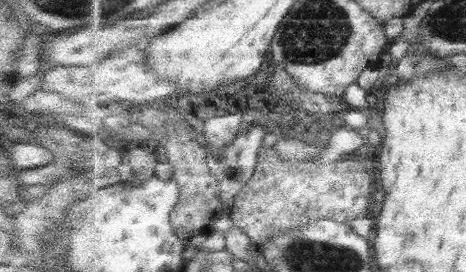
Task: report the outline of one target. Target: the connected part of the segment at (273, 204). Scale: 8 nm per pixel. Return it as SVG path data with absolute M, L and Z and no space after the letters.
M271 147L263 148L259 153L257 168L253 177L241 188L234 197L233 206L229 217L232 223L239 227L251 241L261 247L269 238L282 234L284 231L296 228L299 224L319 221L320 219L332 219L339 223L349 223L357 217L371 217L371 205L373 203L373 177L365 160L359 160L356 155L333 164L323 165L317 157L311 157L308 161L289 163L286 159L277 155Z

